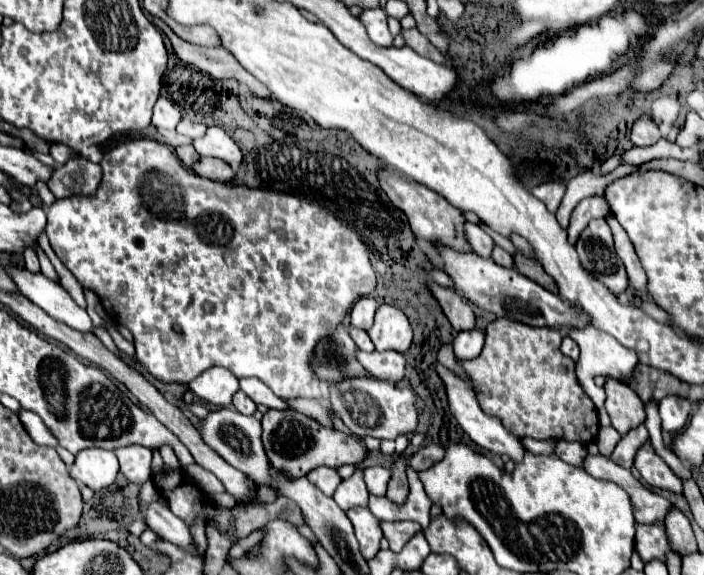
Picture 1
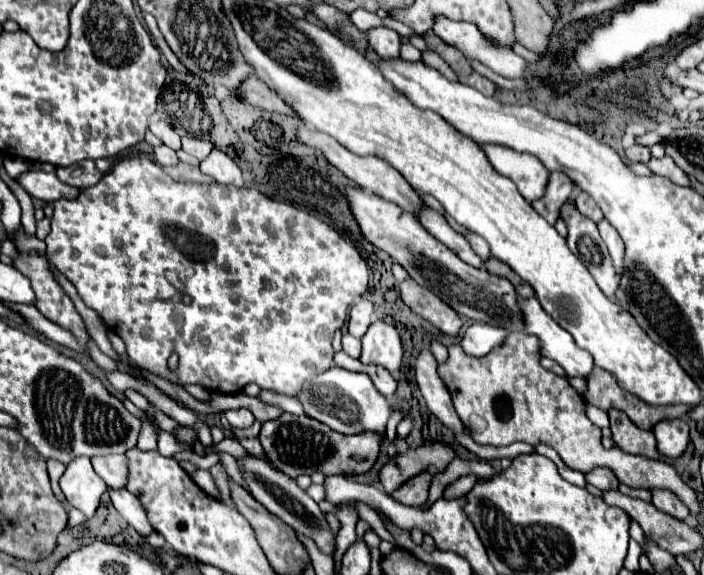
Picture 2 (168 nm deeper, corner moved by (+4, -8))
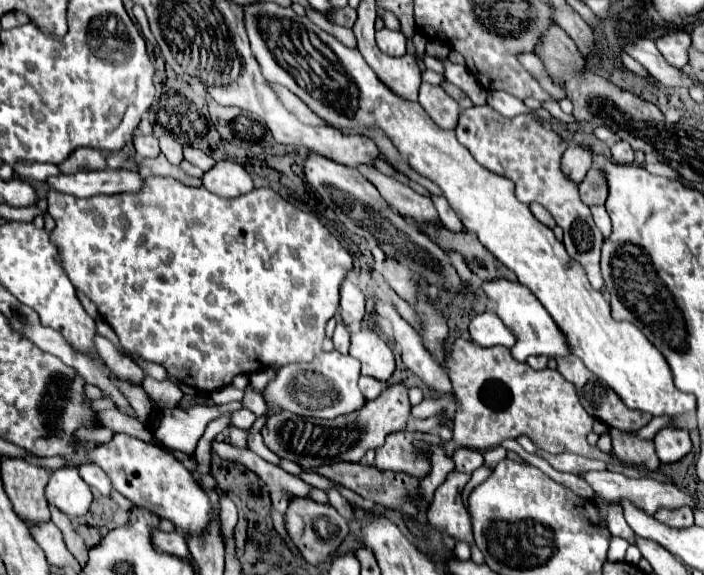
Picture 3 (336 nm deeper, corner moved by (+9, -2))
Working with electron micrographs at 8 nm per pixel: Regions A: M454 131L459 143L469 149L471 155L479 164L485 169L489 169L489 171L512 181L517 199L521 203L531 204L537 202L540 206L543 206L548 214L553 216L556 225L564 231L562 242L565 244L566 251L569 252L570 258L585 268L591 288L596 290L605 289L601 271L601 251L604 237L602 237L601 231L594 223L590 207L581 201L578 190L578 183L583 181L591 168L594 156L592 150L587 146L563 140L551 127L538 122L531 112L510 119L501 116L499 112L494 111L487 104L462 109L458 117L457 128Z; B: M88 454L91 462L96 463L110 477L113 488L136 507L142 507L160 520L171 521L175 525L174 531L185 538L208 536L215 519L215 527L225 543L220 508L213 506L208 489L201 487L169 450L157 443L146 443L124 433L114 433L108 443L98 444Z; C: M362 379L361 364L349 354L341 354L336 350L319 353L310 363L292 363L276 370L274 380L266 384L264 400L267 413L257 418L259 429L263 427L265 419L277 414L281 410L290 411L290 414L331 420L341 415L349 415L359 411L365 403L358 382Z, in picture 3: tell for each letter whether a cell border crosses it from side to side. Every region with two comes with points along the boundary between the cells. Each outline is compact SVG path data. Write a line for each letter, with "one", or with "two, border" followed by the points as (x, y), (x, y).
A: two, border (569, 143), (560, 156), (559, 166), (577, 184)
B: one
C: one

